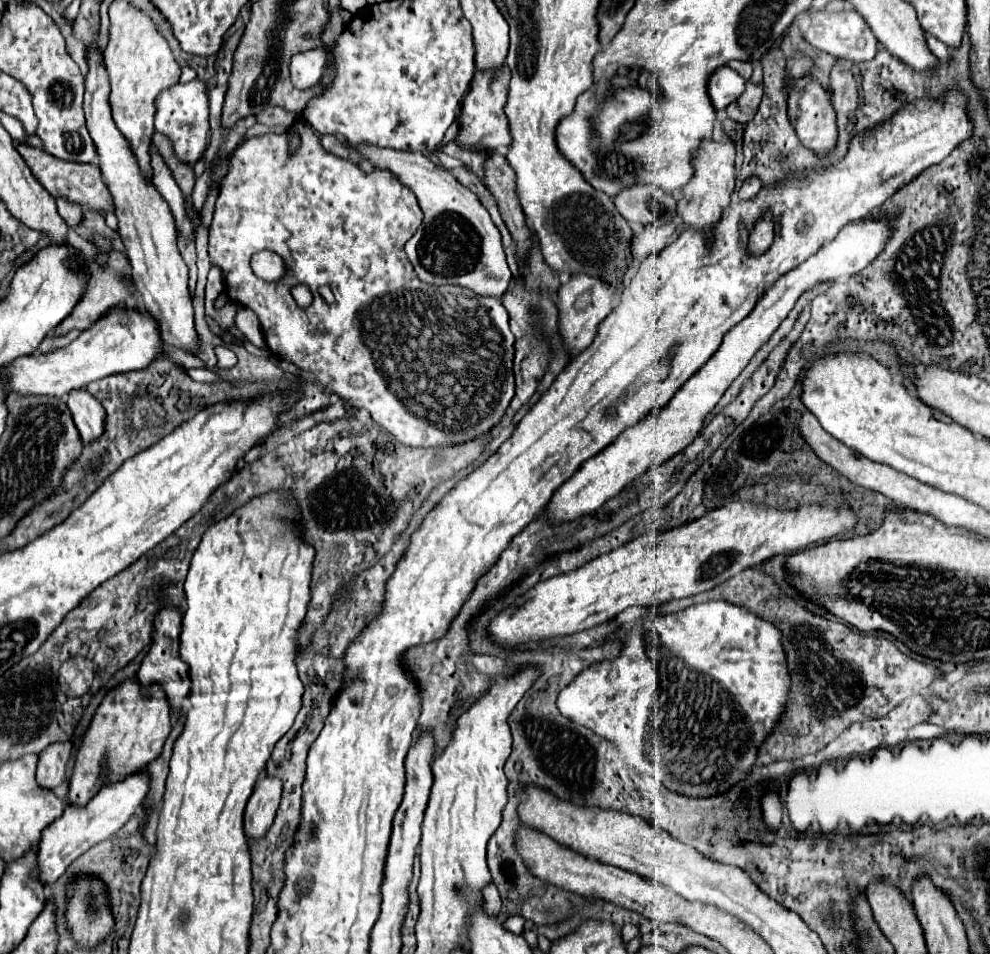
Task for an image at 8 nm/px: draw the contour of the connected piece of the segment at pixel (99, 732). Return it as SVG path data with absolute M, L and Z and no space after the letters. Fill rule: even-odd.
M137 679L123 681L107 691L103 703L93 715L93 721L77 747L75 769L69 781L69 801L85 805L103 783L123 779L129 773L145 769L149 761L159 757L163 741L171 731L171 707L159 683L141 685ZM147 691L147 693L145 693ZM101 763L107 763L107 775L101 781Z

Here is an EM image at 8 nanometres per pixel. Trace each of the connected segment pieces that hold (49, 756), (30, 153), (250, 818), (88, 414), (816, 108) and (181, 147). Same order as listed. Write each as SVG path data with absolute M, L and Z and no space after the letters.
M57 743L49 745L49 749L43 749L39 753L39 763L37 763L37 783L41 783L45 789L55 789L65 783L67 773L65 765L71 759L71 743Z
M19 145L17 149L21 153L21 157L27 161L29 169L33 171L33 175L37 177L37 181L55 197L55 199L67 199L69 203L79 205L83 211L95 211L95 213L105 213L105 211L113 211L113 199L109 193L109 187L105 185L101 171L97 165L81 165L81 163L69 163L69 161L61 161L49 153L45 153L43 149L37 147L29 147L29 145Z
M261 777L245 809L247 839L261 839L275 819L281 801L281 781L277 777Z
M77 389L69 393L67 397L67 407L73 415L75 427L79 429L81 441L93 443L97 437L103 435L105 431L105 409L99 405L99 401L89 395L85 389Z
M811 77L795 81L793 87L801 89L797 137L807 149L827 157L837 145L837 117L829 93Z
M189 81L185 85L173 85L165 89L157 99L157 117L155 117L155 129L171 139L173 151L179 161L193 165L199 159L203 159L207 147L209 147L209 105L205 95L205 85L201 81Z

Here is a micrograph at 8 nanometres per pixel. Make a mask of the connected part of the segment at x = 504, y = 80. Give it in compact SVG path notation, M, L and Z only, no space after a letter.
M507 65L497 71L483 71L475 73L471 81L471 89L463 101L459 123L459 141L467 149L483 149L483 151L505 151L511 145L511 135L509 135L509 123L503 113L505 101L507 101L507 87L509 87L511 73Z

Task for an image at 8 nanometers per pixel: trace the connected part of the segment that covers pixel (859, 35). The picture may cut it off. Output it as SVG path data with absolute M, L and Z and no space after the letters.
M813 11L811 13L811 27L803 35L813 47L831 53L839 59L849 61L871 61L877 55L879 41L865 23L865 19L857 11L843 11L843 13L827 13L827 11Z

